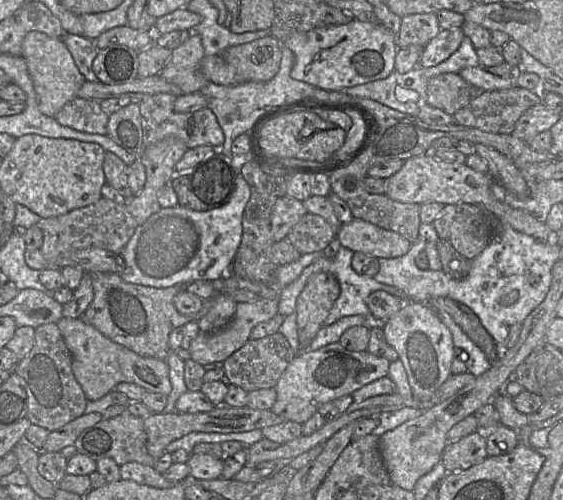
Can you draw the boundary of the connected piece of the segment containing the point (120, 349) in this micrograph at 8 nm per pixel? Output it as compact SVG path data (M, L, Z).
M62 317L57 326L72 355L72 371L87 400L98 400L115 389L119 383L138 384L147 391L169 395L172 385L165 359L141 356L110 340L81 318Z

